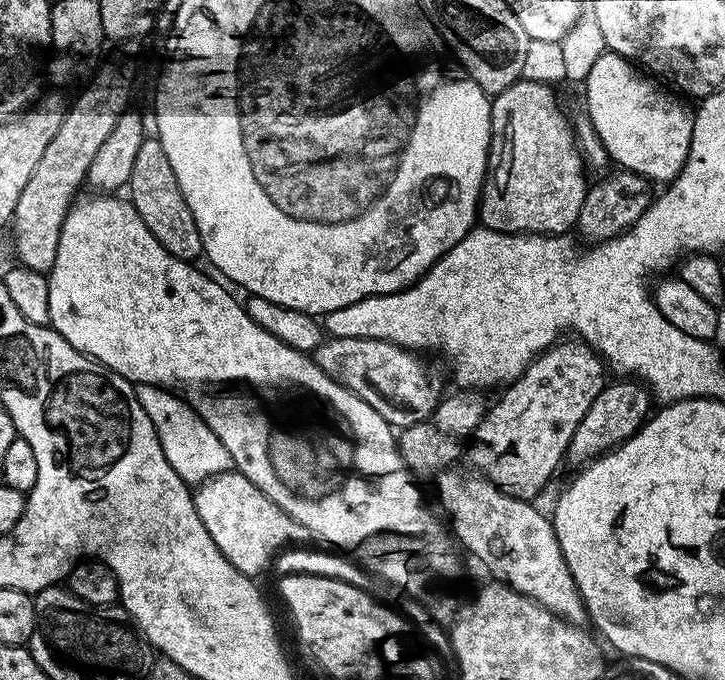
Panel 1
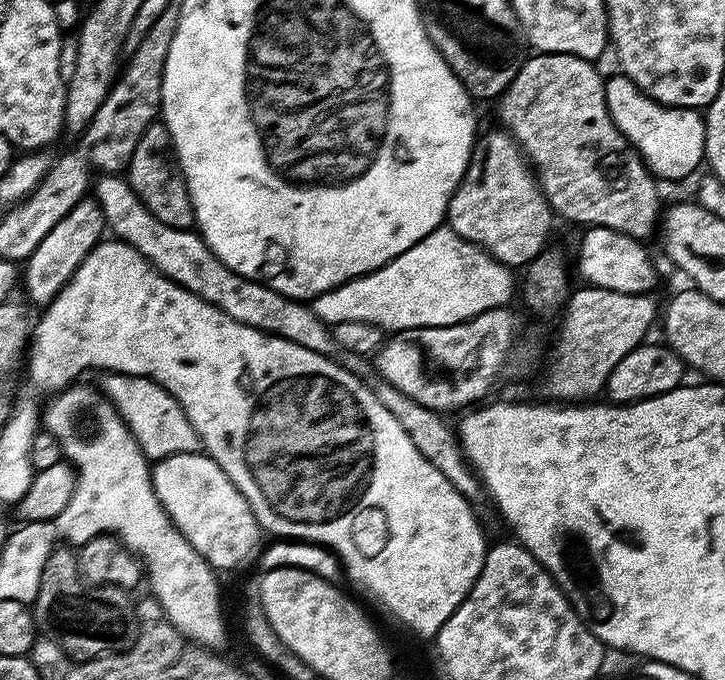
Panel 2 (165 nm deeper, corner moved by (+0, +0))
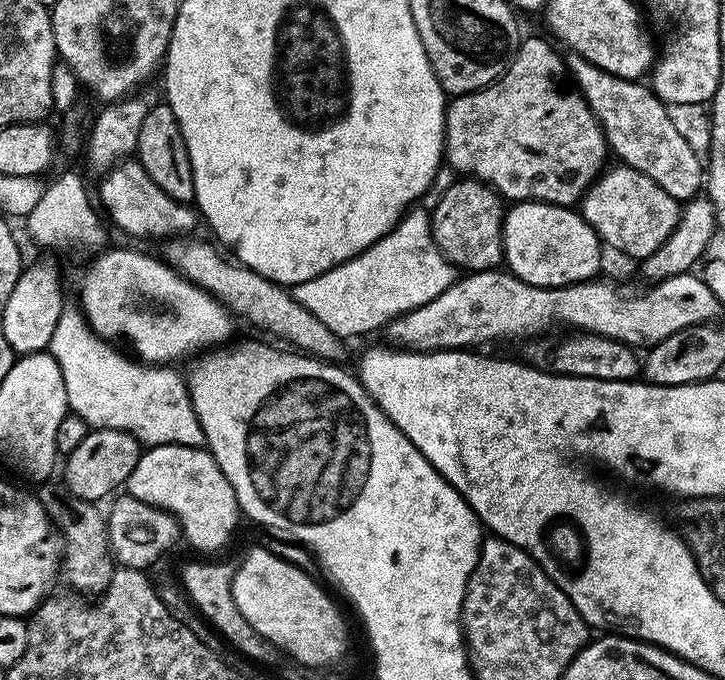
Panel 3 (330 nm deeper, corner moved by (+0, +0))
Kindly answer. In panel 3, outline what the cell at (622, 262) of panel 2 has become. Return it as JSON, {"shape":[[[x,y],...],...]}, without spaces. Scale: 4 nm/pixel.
{"shape":[[[521,200],[513,203],[504,214],[504,229],[502,230],[502,238],[504,239],[504,259],[507,271],[513,276],[517,276],[522,282],[526,282],[530,286],[538,286],[539,288],[567,288],[569,284],[580,284],[583,280],[591,280],[597,275],[596,272],[600,268],[600,248],[602,249],[602,241],[600,235],[586,223],[584,217],[580,215],[575,207],[565,206],[563,204],[547,204],[541,200]]]}

